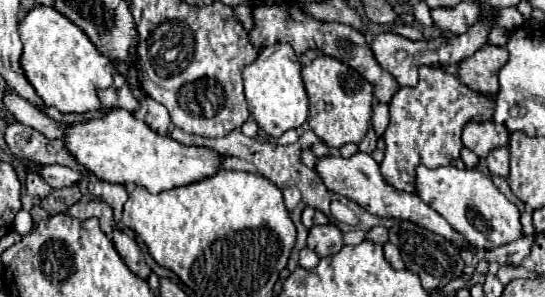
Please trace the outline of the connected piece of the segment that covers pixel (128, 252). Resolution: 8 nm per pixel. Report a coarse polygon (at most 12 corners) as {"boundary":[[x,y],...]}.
{"boundary":[[113,230],[113,244],[129,270],[147,278],[149,268],[137,242]]}

